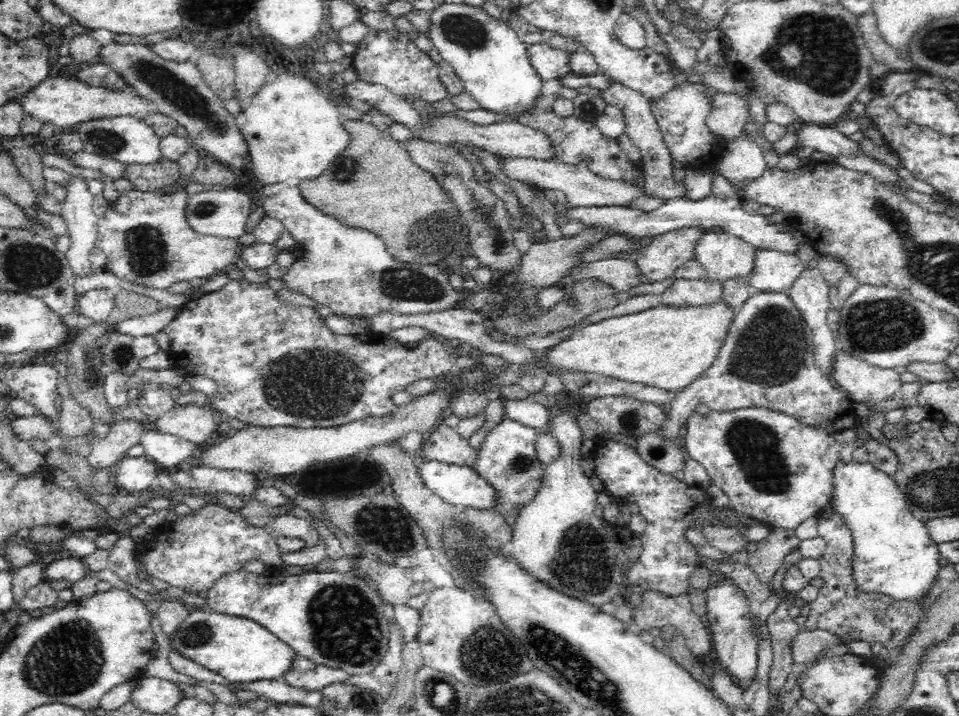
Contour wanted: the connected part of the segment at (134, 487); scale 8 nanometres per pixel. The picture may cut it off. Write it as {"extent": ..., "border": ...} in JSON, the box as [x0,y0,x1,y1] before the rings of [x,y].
{"extent":[115,455,159,492],"border":[[[145,455],[120,459],[115,476],[115,486],[121,492],[142,492],[146,488],[149,489],[155,485],[155,479],[158,476],[159,469],[158,464],[148,460]]]}

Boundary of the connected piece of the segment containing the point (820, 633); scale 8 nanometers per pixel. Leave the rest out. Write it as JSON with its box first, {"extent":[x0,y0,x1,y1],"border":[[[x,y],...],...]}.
{"extent":[792,630,844,667],"border":[[[802,630],[792,642],[792,656],[797,667],[806,667],[820,659],[824,648],[844,643],[842,635],[827,630]]]}

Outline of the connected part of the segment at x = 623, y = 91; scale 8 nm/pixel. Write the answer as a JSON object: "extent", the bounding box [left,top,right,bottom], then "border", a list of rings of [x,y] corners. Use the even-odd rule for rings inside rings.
{"extent":[601,83,687,200],"border":[[[613,83],[610,88],[602,91],[601,98],[605,100],[607,105],[616,106],[624,114],[627,127],[625,133],[637,146],[642,155],[641,164],[647,178],[647,194],[666,200],[685,198],[687,194],[685,181],[675,180],[674,166],[672,166],[672,151],[664,143],[660,126],[652,113],[652,106],[648,103],[648,100],[618,83]]]}

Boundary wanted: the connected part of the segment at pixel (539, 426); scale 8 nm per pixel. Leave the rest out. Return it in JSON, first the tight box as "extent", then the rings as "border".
{"extent":[503,399,551,432],"border":[[[530,399],[503,400],[505,418],[510,418],[523,425],[528,425],[540,432],[546,431],[551,411],[542,404]]]}

